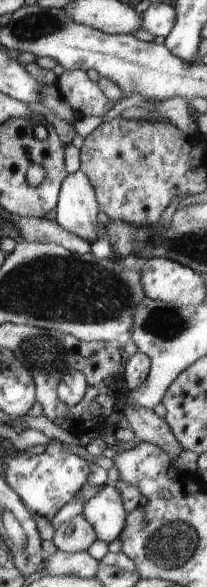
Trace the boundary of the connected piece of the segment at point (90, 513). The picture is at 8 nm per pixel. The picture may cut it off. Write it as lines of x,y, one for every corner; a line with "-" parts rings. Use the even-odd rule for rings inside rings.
109,481
84,503
82,514
94,525
96,536
107,545
119,537
125,525
126,512
119,490

